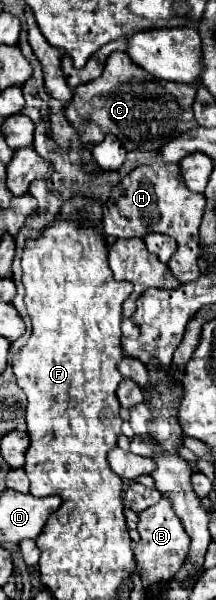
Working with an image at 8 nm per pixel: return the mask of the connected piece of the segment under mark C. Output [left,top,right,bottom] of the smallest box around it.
[66,51,198,151]

